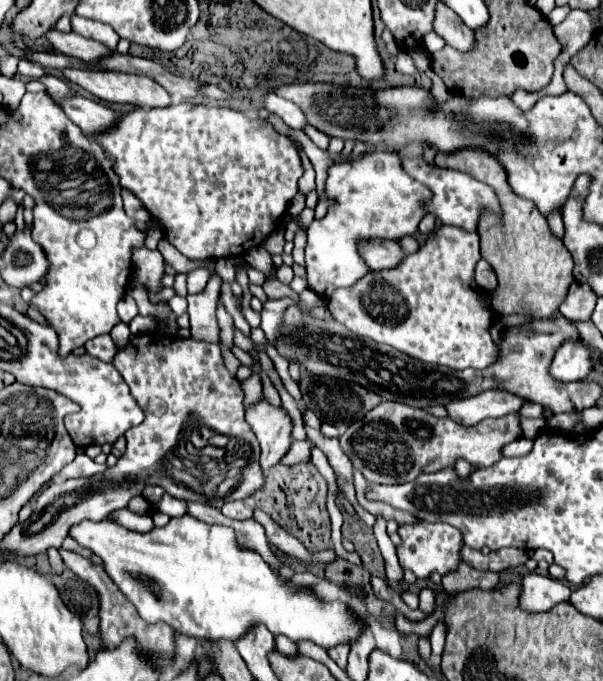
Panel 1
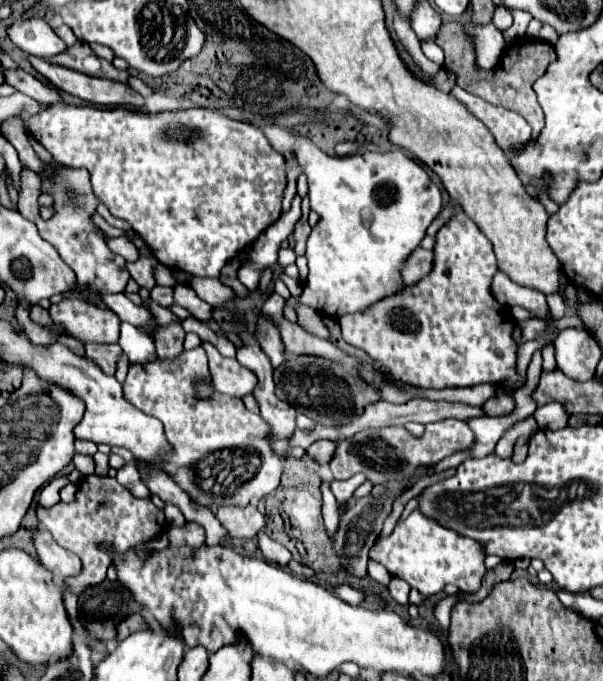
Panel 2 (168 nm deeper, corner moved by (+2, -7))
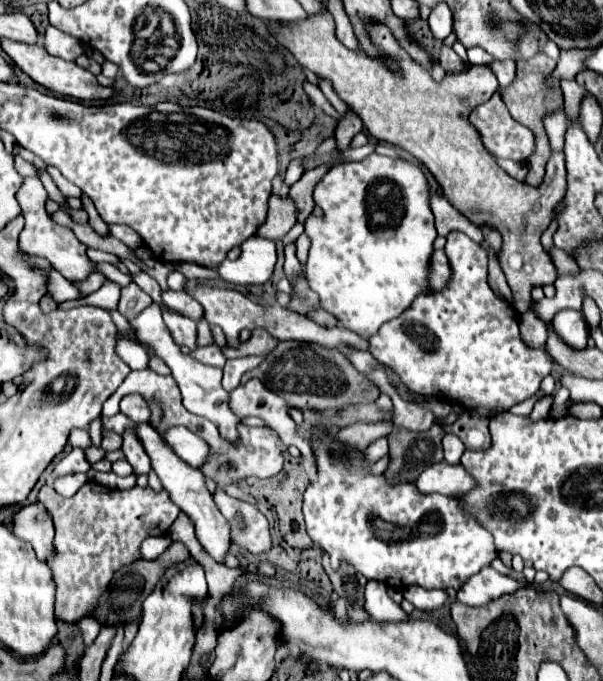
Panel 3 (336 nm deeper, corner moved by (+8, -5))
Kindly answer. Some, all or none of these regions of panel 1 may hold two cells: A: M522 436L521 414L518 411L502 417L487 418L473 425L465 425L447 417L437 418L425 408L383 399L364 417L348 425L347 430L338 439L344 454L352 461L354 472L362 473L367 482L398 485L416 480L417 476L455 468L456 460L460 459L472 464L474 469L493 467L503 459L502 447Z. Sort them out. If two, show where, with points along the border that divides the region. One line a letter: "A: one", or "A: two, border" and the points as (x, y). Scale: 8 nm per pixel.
A: one

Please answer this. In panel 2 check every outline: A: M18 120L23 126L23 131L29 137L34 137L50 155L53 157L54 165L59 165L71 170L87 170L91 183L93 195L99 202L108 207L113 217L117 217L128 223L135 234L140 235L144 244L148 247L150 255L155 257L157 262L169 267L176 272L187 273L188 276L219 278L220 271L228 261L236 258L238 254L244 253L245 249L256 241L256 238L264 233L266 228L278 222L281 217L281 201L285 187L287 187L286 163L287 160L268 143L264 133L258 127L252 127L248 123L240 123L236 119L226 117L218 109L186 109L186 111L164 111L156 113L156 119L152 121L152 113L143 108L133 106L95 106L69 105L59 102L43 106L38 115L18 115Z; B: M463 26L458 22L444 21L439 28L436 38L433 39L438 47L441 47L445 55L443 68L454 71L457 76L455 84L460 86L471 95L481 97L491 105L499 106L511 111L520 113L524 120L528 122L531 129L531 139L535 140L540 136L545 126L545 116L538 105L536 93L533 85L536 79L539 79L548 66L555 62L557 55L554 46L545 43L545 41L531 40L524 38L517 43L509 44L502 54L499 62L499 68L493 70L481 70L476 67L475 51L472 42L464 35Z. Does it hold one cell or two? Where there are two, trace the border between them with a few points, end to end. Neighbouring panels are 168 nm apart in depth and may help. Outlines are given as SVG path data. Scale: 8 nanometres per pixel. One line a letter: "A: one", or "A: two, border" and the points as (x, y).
A: one
B: one

